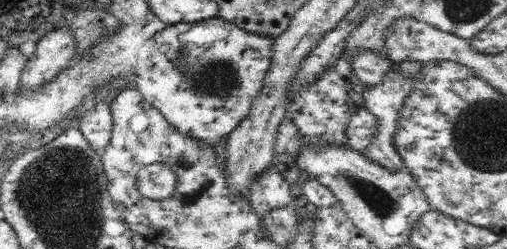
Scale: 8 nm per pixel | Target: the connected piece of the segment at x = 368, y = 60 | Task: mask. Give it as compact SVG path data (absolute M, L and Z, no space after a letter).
M362 51L353 56L352 69L365 89L371 89L383 81L391 71L394 58L385 57L371 51Z

